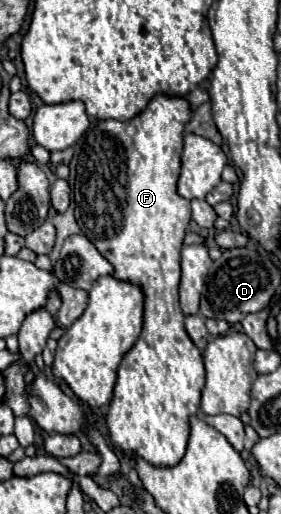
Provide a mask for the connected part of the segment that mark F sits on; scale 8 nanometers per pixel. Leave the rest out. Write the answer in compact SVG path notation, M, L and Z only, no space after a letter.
M156 95L146 111L130 121L100 121L86 133L74 185L76 221L82 233L88 235L88 239L100 247L104 259L114 265L114 279L130 281L144 293L142 333L118 367L118 381L106 415L110 439L118 449L130 451L160 467L172 467L182 459L190 431L188 417L198 413L204 387L202 355L184 329L184 313L178 303L180 249L190 223L190 201L176 193L176 183L180 175L182 135L188 119L190 103L186 99Z

